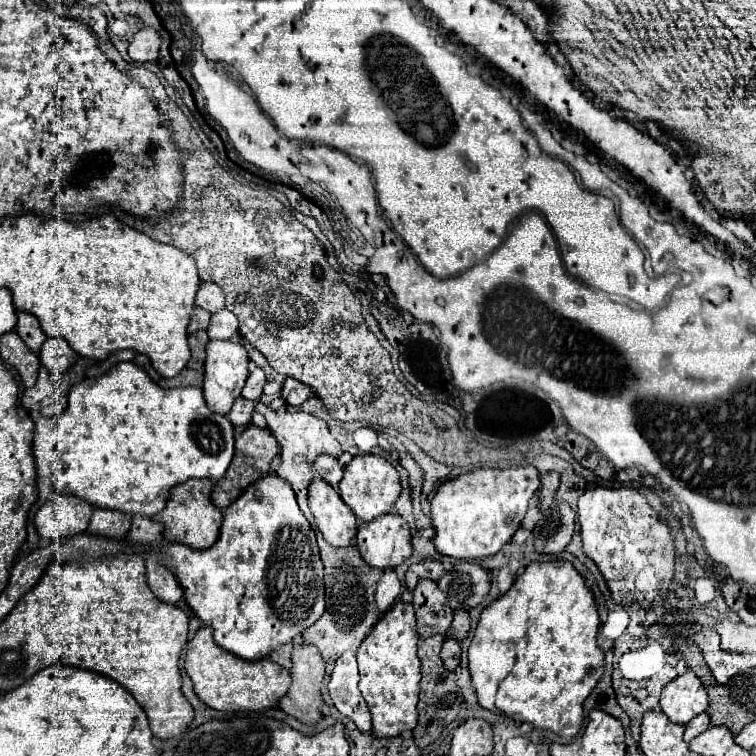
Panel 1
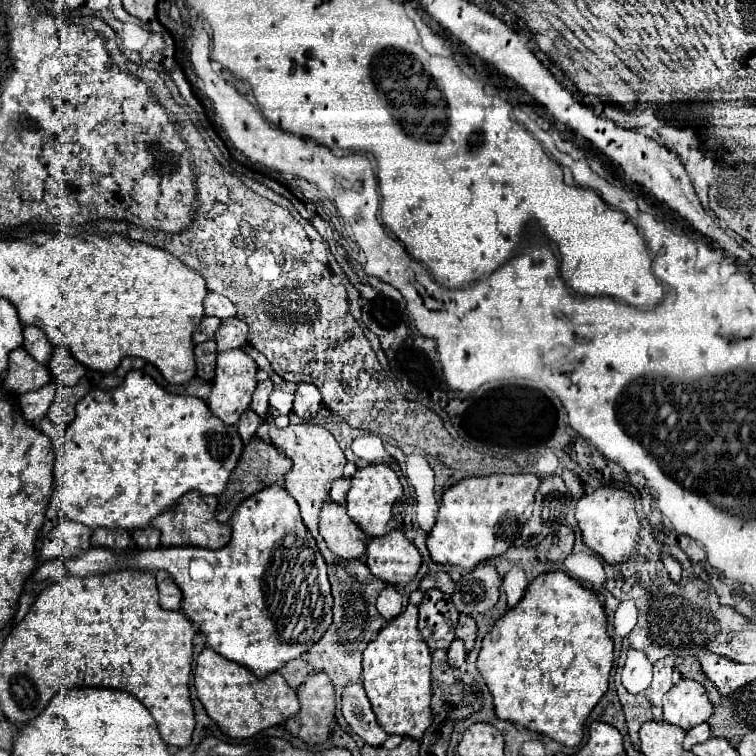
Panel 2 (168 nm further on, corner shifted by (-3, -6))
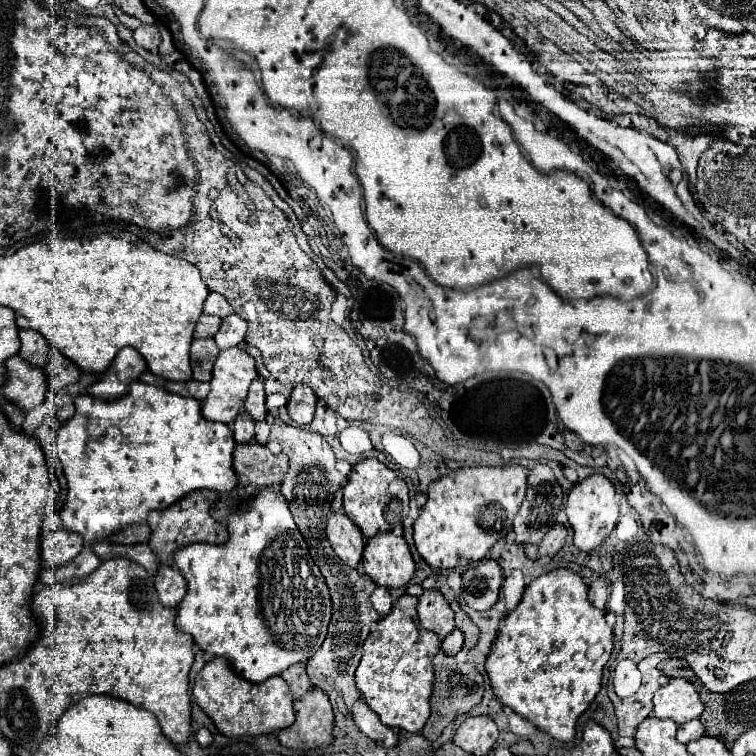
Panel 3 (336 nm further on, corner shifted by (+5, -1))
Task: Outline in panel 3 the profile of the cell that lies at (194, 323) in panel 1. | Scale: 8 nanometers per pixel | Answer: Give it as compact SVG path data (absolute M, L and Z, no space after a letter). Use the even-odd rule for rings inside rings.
M201 315L197 329L195 329L195 337L213 337L221 327L221 319L219 317L211 317L211 315Z

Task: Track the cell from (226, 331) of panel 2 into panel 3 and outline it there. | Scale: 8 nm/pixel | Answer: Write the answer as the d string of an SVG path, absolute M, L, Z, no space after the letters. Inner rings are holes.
M229 315L223 319L221 329L215 335L215 343L219 349L229 349L229 347L237 347L245 341L245 331L247 331L247 323L239 317L239 315Z

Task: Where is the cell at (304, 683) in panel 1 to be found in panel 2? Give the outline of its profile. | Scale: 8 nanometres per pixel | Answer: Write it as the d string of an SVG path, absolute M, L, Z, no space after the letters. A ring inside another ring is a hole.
M313 672L307 676L307 682L297 688L297 696L301 710L285 722L285 728L309 744L325 742L335 710L335 690L331 680L327 680L323 672Z

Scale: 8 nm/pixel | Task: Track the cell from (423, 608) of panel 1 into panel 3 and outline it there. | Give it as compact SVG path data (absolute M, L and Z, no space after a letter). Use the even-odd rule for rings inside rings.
M435 589L423 591L423 595L419 597L417 615L419 615L421 625L425 629L437 633L439 639L445 639L453 631L453 627L455 627L453 625L453 611L451 611L449 603Z

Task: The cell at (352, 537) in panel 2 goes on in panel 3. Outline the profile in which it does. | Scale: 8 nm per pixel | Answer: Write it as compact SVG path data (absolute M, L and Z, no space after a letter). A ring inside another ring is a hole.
M331 513L329 515L329 521L327 521L327 539L333 547L333 551L337 553L337 557L357 569L359 563L361 563L361 557L363 557L363 535L359 531L359 527L343 513Z

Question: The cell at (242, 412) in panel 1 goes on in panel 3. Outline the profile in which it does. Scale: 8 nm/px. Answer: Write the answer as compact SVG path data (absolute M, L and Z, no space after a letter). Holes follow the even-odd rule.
M241 411L233 423L233 435L237 443L249 443L255 437L255 421L247 411Z

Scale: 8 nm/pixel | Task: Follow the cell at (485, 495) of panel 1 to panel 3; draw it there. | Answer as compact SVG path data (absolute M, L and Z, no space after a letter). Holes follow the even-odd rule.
M521 465L461 467L435 479L427 491L427 503L421 507L421 513L415 521L415 547L419 555L433 569L467 569L479 563L487 555L491 545L511 531L513 517L525 499L525 489L527 469L523 469Z

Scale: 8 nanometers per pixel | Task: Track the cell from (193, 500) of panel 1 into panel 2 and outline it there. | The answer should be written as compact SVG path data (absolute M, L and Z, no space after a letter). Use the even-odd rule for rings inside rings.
M199 492L183 494L173 508L159 514L157 520L151 522L155 528L161 530L161 546L201 546L211 550L223 548L231 538L231 526L217 522L215 508L217 496L203 496Z

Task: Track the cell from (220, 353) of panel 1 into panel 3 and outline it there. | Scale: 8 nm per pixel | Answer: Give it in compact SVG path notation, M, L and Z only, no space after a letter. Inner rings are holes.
M231 347L231 349L223 349L215 361L213 367L213 379L211 379L211 393L207 395L207 399L201 403L203 405L203 417L209 421L221 421L225 425L231 425L233 419L237 417L237 413L241 411L245 399L247 399L247 391L249 385L257 379L257 369L255 369L255 359L239 349L239 347Z

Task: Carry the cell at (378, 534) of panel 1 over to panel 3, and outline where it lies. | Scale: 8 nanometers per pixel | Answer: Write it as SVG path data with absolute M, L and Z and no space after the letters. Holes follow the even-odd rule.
M381 533L367 541L363 553L365 573L381 587L405 587L415 573L415 561L403 537Z

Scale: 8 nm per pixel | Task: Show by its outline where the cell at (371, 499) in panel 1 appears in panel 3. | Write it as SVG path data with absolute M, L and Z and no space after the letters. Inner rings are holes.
M365 459L353 465L347 485L343 489L343 509L345 515L361 529L361 533L369 539L373 535L393 531L409 513L409 489L407 483L385 463L377 459Z

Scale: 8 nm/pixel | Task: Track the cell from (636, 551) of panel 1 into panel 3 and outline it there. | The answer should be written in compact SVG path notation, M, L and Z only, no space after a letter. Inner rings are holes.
M601 473L589 475L587 479L575 483L569 491L565 513L575 531L575 537L573 537L575 545L583 551L591 551L599 547L605 541L605 537L613 531L613 527L617 525L617 517L619 517L619 505L617 505L613 483Z

